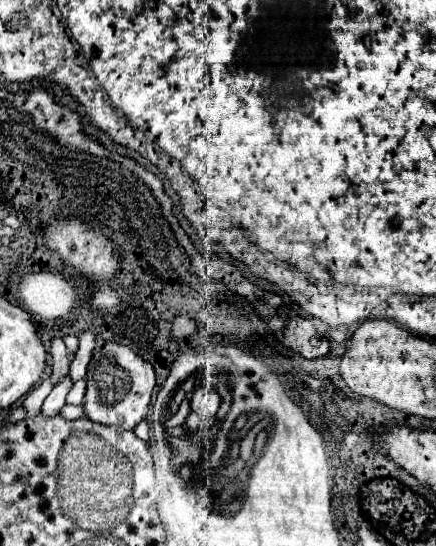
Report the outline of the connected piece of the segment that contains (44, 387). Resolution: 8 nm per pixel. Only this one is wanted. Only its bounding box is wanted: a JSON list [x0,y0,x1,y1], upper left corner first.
[23,377,53,415]

